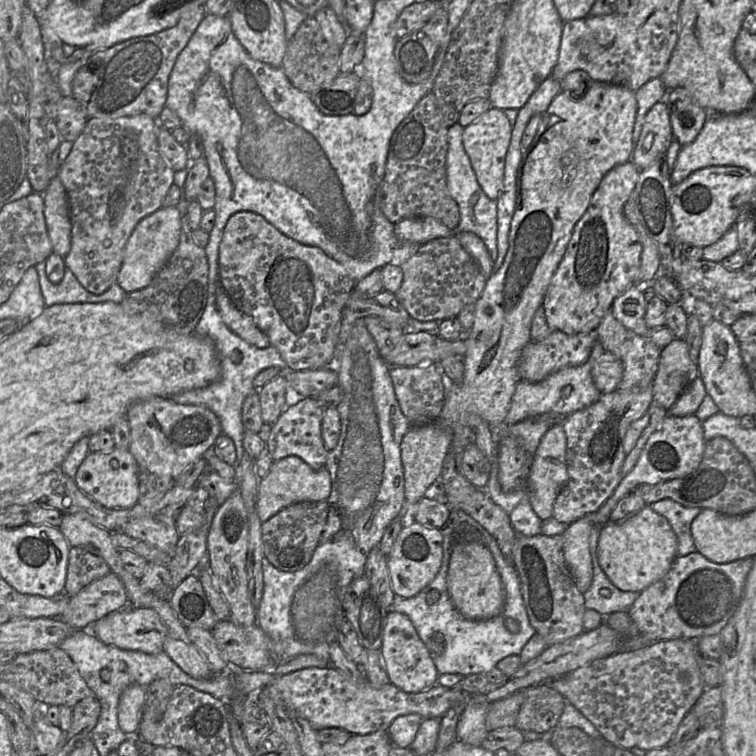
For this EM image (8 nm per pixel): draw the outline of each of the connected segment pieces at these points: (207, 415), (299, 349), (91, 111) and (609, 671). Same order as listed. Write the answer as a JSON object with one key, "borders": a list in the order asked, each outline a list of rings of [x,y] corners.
{"borders":[[[[151,397],[132,403],[126,418],[130,426],[129,451],[138,465],[138,503],[152,506],[175,486],[182,472],[205,452],[212,450],[222,433],[218,417],[202,405],[175,403],[171,398]]],[[[239,211],[228,219],[219,244],[220,286],[234,305],[252,319],[280,353],[287,370],[318,370],[333,367],[338,353],[342,310],[356,281],[337,261],[316,246],[301,244],[278,231],[263,216]]],[[[205,5],[197,7],[184,14],[172,28],[131,38],[87,58],[72,81],[72,98],[84,108],[88,120],[146,114],[158,121],[165,107],[168,79],[175,61],[205,15]]],[[[662,640],[640,650],[617,652],[595,660],[547,684],[560,692],[609,742],[625,749],[649,751],[670,744],[679,724],[705,690],[698,664],[700,655],[696,640]]]]}

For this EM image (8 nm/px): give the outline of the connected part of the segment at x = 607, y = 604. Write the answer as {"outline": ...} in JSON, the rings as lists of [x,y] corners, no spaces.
{"outline":[[[590,534],[589,549],[593,565],[593,578],[590,588],[583,593],[586,609],[595,610],[604,617],[615,612],[628,612],[639,593],[621,591],[603,572],[597,555],[597,536]]]}

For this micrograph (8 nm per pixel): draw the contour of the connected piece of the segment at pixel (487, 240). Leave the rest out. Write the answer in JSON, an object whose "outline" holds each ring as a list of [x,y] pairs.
{"outline":[[[458,122],[448,128],[448,151],[446,158],[447,187],[451,197],[456,201],[460,222],[455,235],[461,232],[473,232],[485,243],[493,261],[497,259],[497,204],[482,190],[473,170],[471,161],[463,146],[464,128]]]}

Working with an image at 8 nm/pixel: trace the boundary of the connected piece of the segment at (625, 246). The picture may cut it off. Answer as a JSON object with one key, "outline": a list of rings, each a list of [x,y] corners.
{"outline":[[[631,159],[609,171],[593,194],[587,211],[575,225],[566,252],[542,303],[551,330],[566,334],[595,331],[611,309],[613,301],[638,282],[643,247],[637,231],[624,217],[623,209],[636,187],[640,171]]]}

